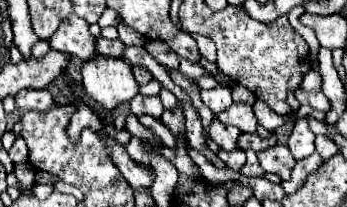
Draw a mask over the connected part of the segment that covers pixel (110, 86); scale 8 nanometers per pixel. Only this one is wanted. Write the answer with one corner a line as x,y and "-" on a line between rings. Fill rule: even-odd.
92,57
82,67
82,85
86,93
106,111
130,101
138,93
132,65
114,57

